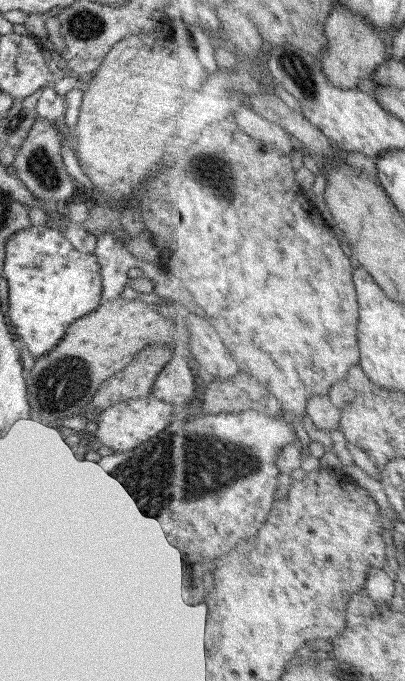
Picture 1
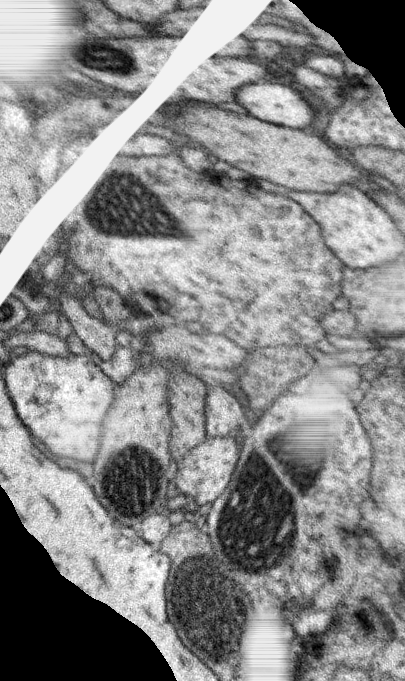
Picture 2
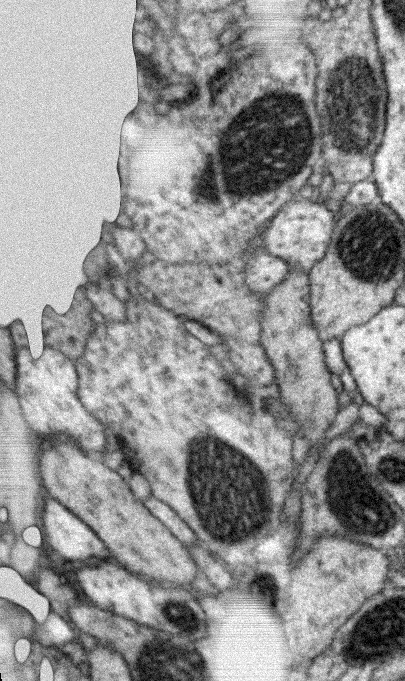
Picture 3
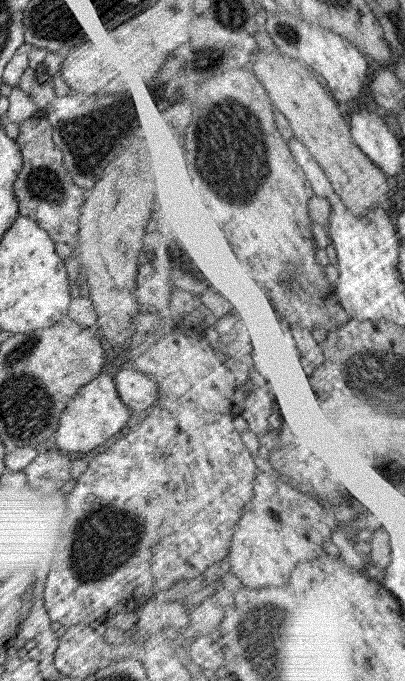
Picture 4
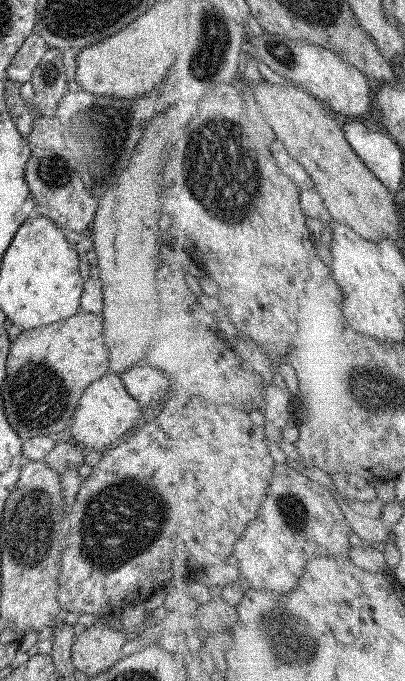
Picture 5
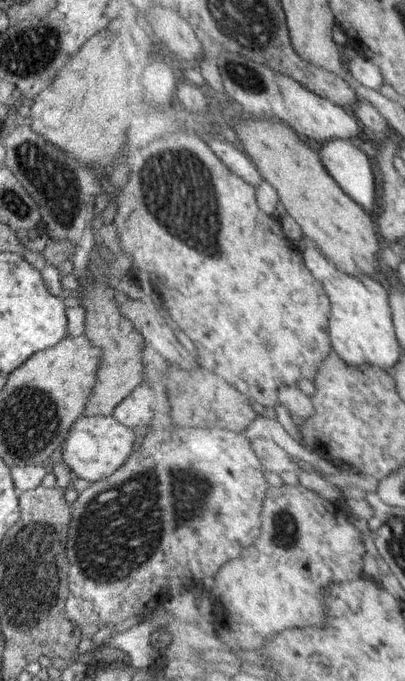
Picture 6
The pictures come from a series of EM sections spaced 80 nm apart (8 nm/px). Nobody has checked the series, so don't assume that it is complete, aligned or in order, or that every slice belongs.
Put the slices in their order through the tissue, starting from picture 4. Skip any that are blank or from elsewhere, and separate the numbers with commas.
4, 5, 3, 6, 2, 1

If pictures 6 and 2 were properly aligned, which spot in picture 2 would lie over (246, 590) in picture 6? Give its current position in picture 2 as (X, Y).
(396, 509)

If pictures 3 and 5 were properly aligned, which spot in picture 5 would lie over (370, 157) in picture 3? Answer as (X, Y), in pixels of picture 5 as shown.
(26, 481)

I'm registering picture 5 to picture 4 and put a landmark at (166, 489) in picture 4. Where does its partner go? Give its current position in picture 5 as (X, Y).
(174, 484)

